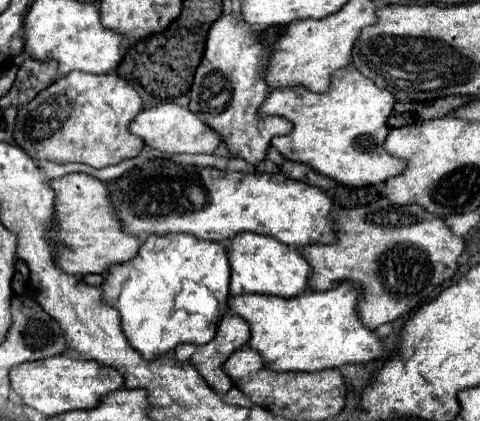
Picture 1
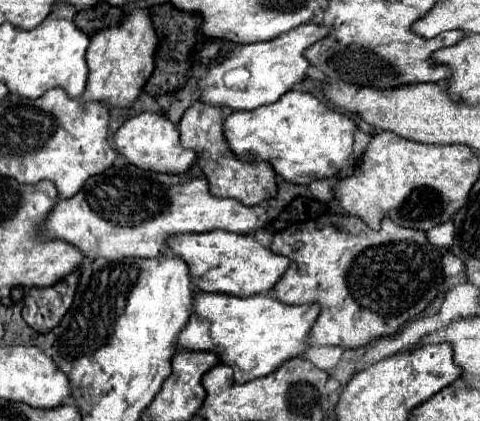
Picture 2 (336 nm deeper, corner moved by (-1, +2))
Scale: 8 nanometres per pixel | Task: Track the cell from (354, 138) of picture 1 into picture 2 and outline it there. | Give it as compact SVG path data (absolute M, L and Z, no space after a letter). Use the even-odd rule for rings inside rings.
M291 90L283 94L275 104L259 106L255 110L231 112L225 118L225 138L243 160L267 160L293 184L309 184L319 178L333 178L341 170L349 168L349 158L353 154L353 134L357 130L355 122L329 108L325 102L309 92Z

